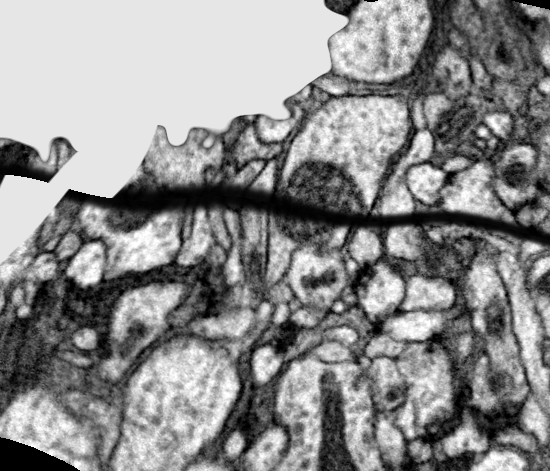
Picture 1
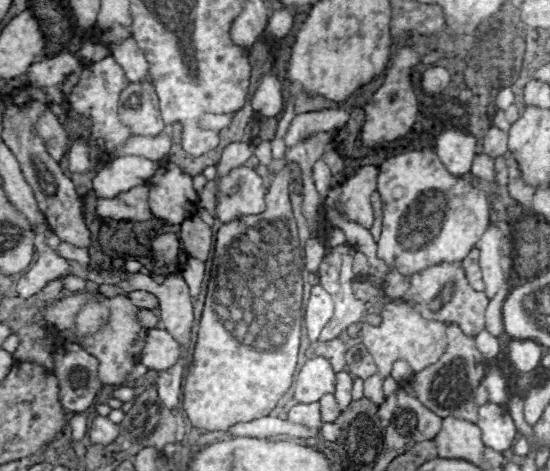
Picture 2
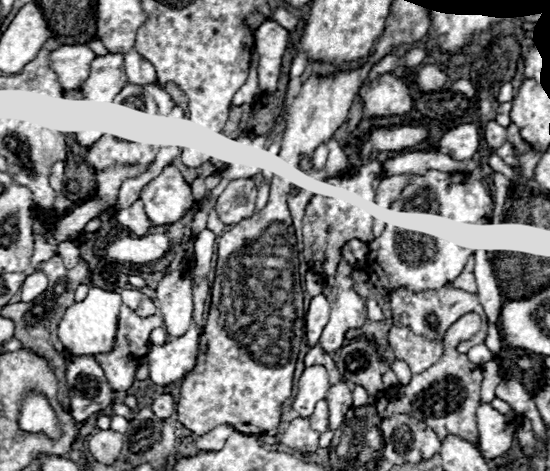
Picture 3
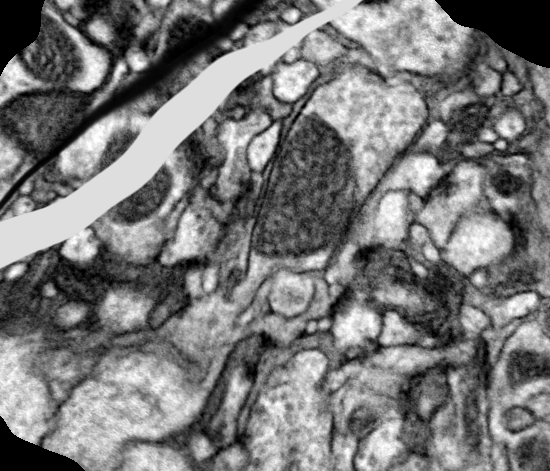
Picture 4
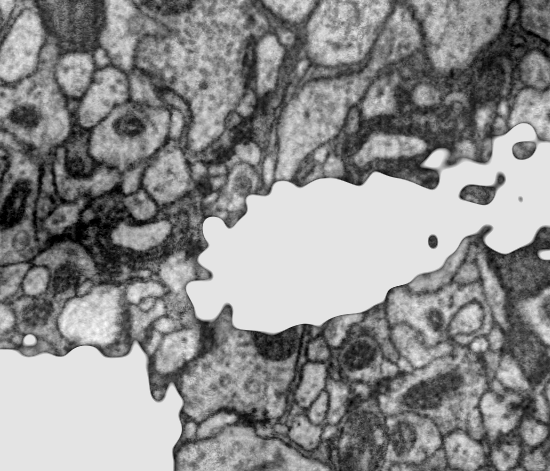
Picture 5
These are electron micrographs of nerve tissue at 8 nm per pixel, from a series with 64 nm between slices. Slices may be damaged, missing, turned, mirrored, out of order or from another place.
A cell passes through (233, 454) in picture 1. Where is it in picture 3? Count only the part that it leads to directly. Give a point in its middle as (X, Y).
(283, 16)

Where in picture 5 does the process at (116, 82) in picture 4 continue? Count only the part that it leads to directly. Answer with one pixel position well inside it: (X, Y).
(497, 338)

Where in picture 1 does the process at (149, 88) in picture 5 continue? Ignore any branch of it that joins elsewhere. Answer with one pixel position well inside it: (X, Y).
(392, 445)

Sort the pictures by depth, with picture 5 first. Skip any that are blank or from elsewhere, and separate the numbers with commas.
5, 3, 4, 2, 1

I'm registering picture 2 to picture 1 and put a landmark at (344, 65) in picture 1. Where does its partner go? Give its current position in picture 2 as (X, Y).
(262, 448)

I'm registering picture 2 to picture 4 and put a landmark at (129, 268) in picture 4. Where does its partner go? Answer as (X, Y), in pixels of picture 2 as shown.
(401, 150)

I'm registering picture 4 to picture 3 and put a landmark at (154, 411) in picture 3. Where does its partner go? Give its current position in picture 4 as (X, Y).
(448, 132)

